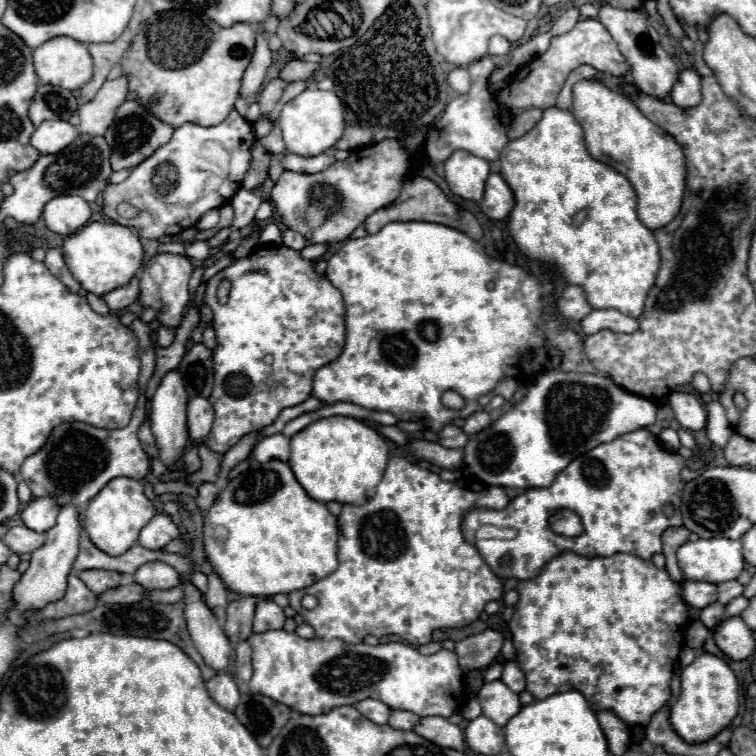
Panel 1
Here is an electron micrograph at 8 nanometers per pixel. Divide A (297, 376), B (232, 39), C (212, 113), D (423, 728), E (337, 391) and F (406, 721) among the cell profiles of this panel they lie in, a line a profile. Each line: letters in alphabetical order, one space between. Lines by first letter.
A
B C
D
E
F

